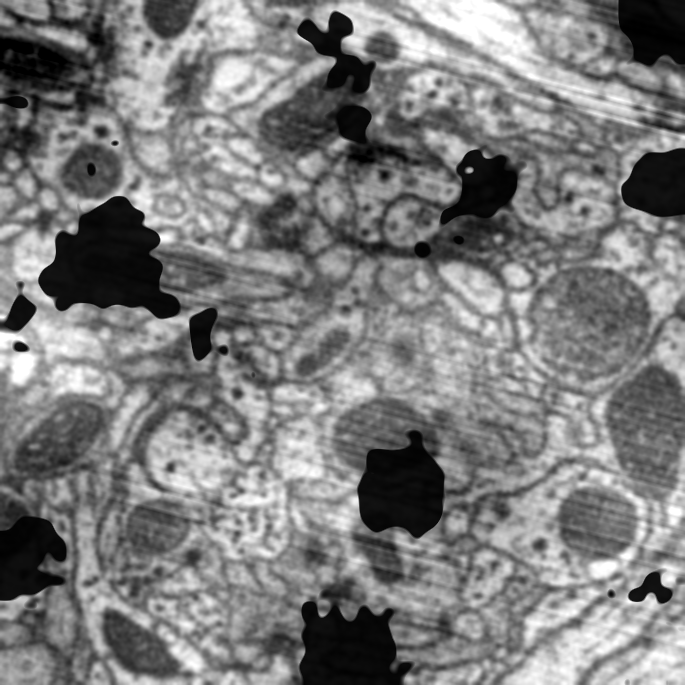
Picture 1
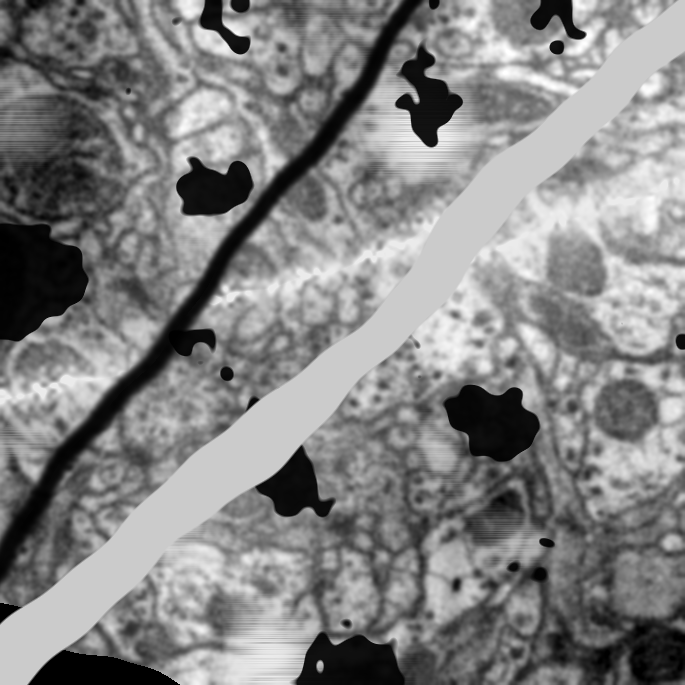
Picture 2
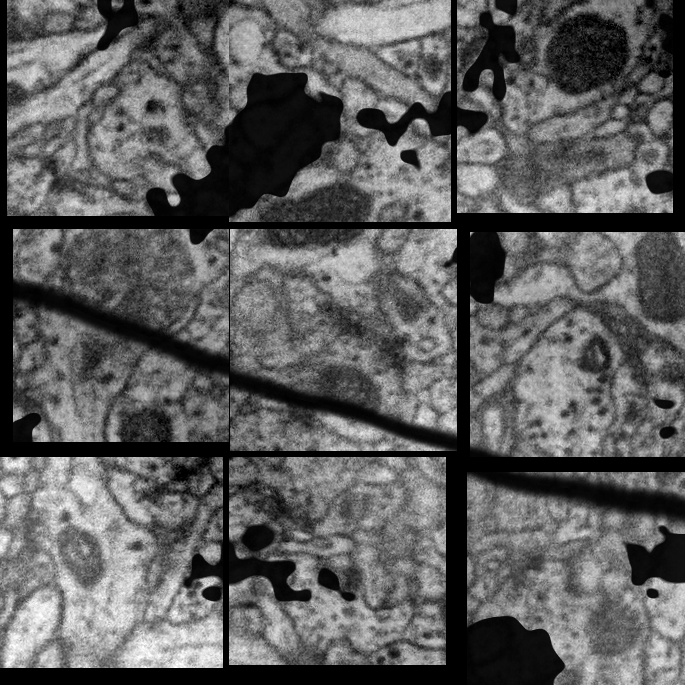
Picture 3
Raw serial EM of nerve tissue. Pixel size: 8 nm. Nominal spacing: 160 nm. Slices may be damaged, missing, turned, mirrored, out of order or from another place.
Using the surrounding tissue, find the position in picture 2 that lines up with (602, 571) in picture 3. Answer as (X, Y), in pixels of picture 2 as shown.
(468, 561)

